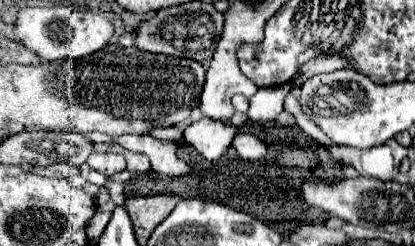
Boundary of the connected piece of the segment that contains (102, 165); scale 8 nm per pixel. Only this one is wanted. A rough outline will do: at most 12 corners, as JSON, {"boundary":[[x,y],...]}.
{"boundary":[[93,152],[87,164],[105,176],[126,169],[117,152]]}

